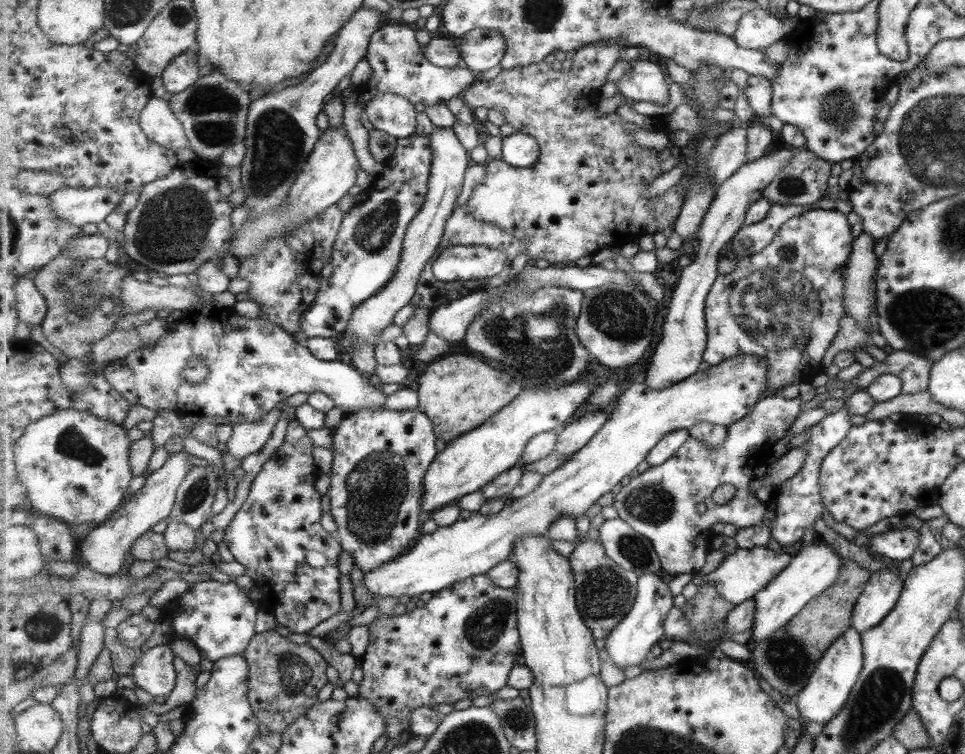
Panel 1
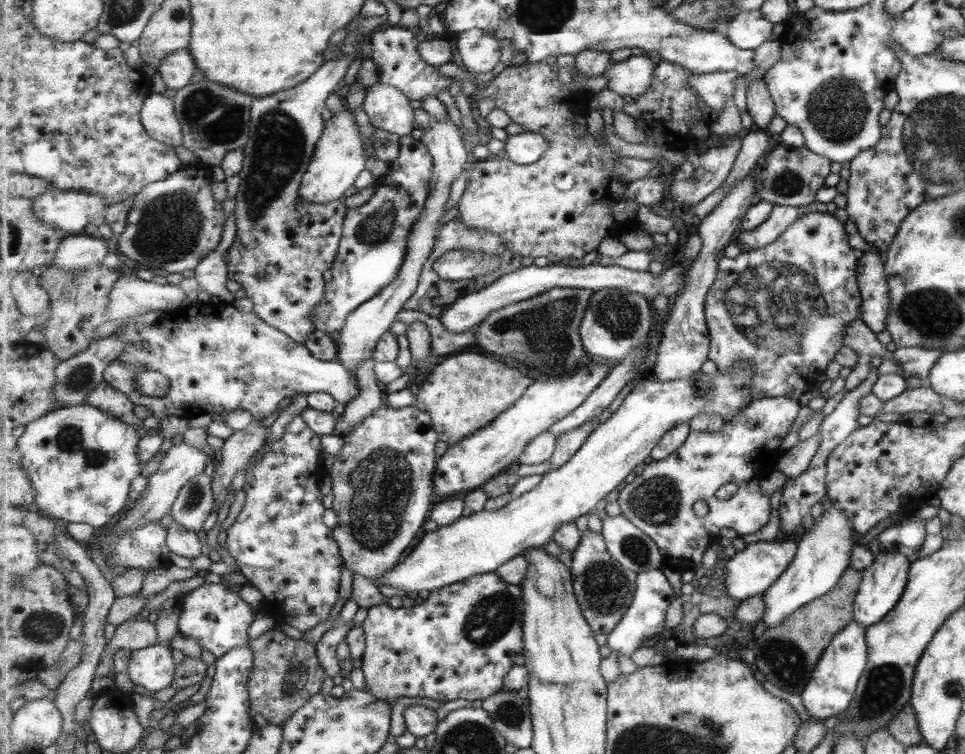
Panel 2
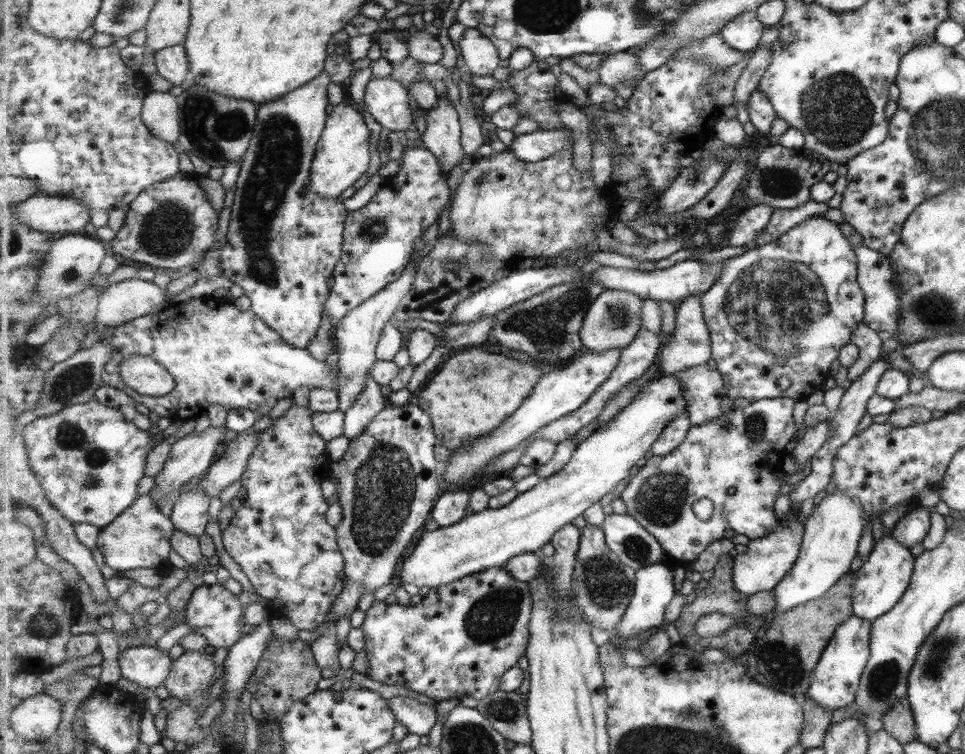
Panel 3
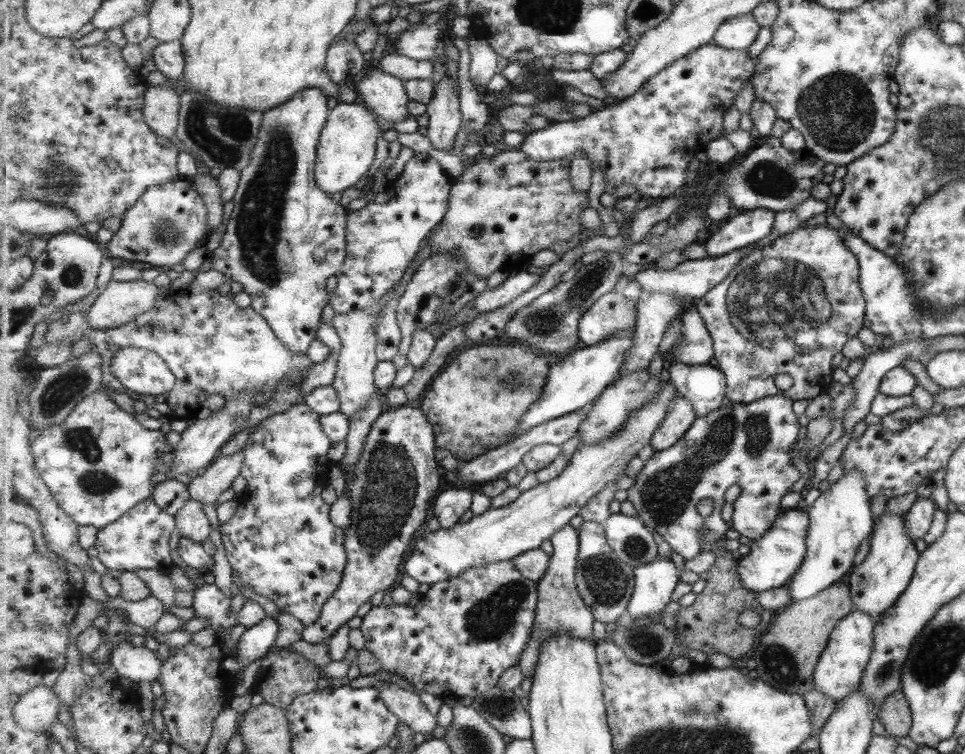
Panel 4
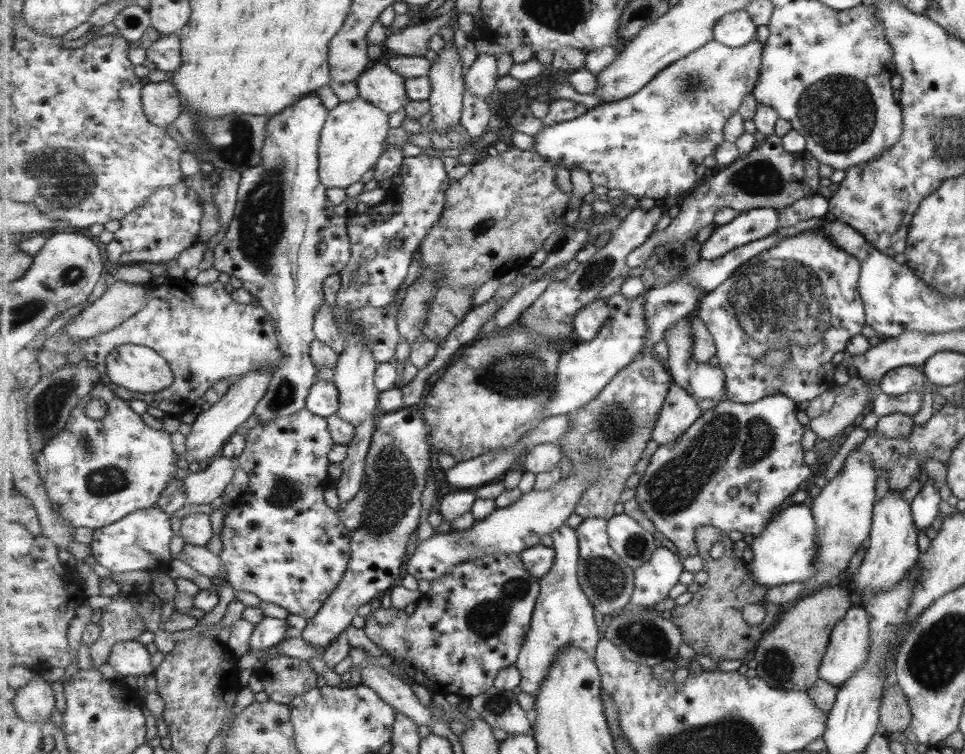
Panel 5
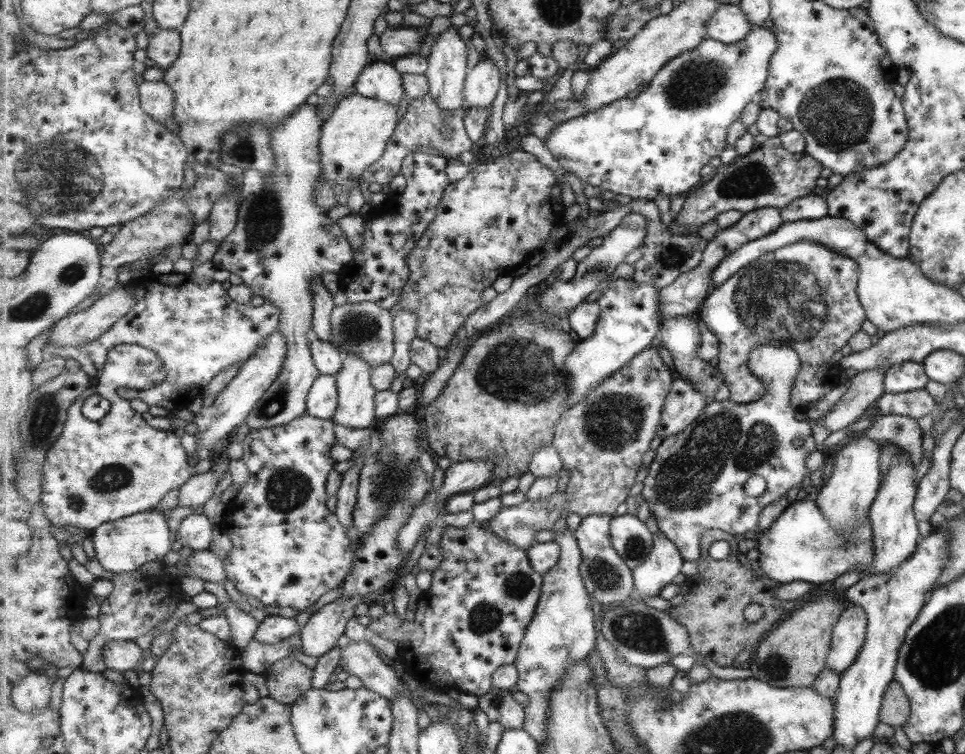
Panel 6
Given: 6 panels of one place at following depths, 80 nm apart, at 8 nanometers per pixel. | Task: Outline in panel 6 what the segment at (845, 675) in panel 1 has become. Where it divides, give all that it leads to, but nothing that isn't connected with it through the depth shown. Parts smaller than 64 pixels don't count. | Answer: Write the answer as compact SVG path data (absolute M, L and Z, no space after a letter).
M846 605L844 612L840 615L840 621L832 629L831 648L826 656L824 666L839 675L847 670L857 658L857 655L860 654L866 631L867 614L865 614L864 610L859 605Z

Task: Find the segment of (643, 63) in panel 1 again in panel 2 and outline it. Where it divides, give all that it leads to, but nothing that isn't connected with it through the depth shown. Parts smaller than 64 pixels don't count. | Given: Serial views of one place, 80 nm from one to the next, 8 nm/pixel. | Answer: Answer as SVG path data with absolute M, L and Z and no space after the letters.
M631 56L624 61L613 62L605 73L609 78L607 87L628 99L637 98L652 87L657 66L658 64L653 64L653 60L649 60L648 56Z

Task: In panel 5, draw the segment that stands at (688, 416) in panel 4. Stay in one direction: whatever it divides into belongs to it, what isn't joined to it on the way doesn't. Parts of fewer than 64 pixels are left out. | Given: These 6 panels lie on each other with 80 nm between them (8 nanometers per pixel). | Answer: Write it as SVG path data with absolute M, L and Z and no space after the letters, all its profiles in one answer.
M674 384L668 392L656 427L653 429L652 440L660 446L671 445L683 436L685 431L701 418L702 414L697 400L691 397L684 388Z

